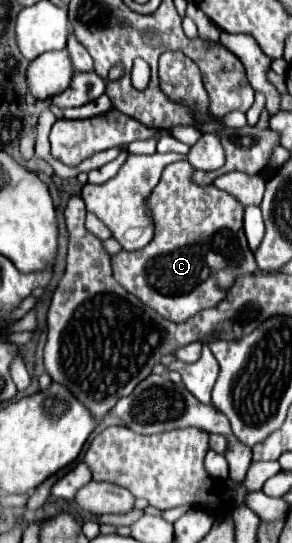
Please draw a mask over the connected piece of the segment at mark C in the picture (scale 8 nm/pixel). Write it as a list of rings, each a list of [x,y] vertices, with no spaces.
[[[187,161],[171,163],[161,175],[159,185],[149,197],[151,213],[155,219],[155,237],[149,245],[139,251],[121,251],[111,257],[113,277],[133,295],[137,295],[145,305],[155,309],[169,321],[183,323],[195,313],[217,305],[227,289],[235,283],[237,277],[257,271],[253,251],[247,245],[243,233],[243,205],[233,199],[229,193],[215,189],[213,185],[199,187],[191,177],[195,169]]]

